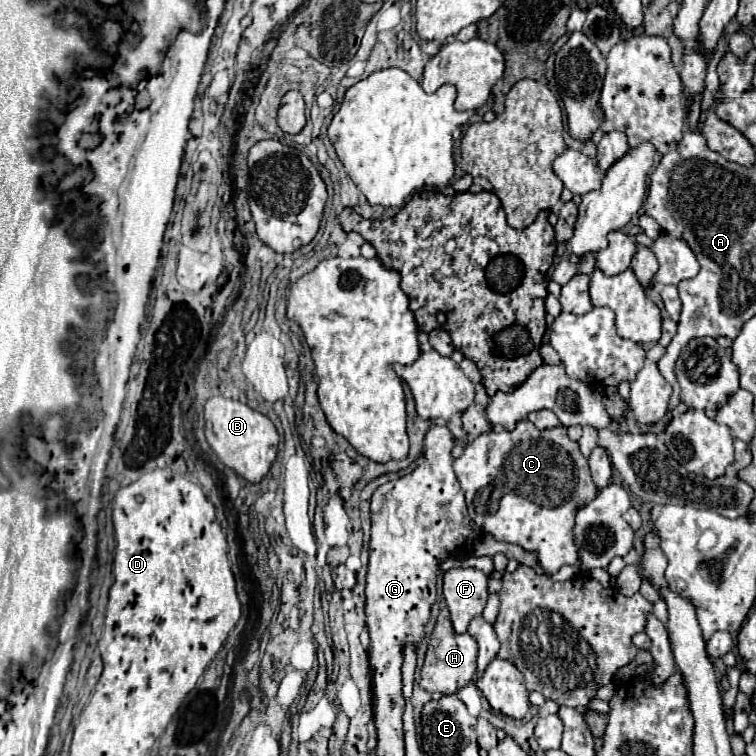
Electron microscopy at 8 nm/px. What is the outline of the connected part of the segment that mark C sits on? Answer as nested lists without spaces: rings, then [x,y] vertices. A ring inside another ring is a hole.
[[[520,420],[514,430],[492,430],[472,440],[460,458],[454,460],[456,478],[466,492],[470,518],[486,532],[484,512],[492,510],[492,502],[500,500],[504,492],[514,492],[544,508],[556,508],[572,500],[572,506],[586,506],[598,494],[592,482],[588,460],[582,456],[576,442],[566,436],[566,428],[558,426],[540,432],[530,420]],[[572,450],[572,464],[570,464]]]

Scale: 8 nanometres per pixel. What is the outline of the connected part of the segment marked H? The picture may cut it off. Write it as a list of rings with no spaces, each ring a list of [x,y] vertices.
[[[446,608],[440,610],[436,628],[432,632],[428,650],[426,650],[426,660],[422,666],[422,678],[420,678],[420,688],[426,692],[442,692],[442,694],[454,694],[462,686],[466,686],[474,674],[476,674],[476,654],[478,654],[478,644],[470,634],[456,634],[450,622],[450,614]]]

